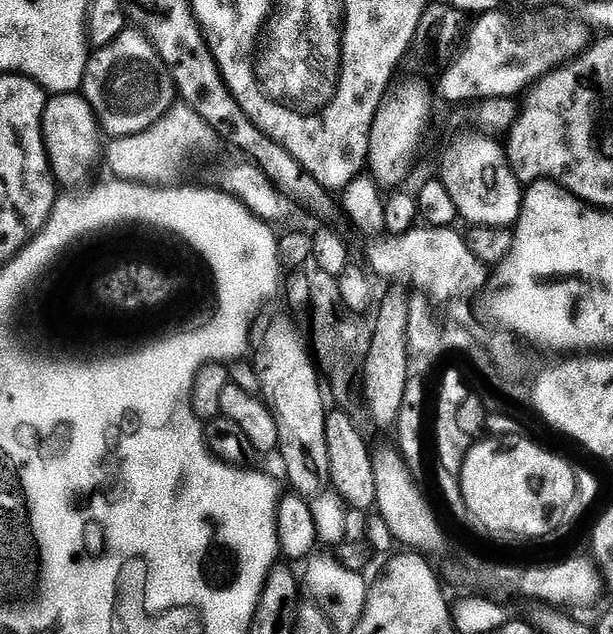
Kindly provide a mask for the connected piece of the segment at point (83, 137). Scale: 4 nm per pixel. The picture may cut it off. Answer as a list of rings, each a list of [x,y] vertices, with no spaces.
[[[79,93],[58,94],[48,99],[48,107],[44,109],[44,148],[48,152],[48,162],[52,166],[52,173],[61,187],[80,186],[92,174],[92,169],[102,162],[102,127],[96,121],[96,113],[92,105]]]

